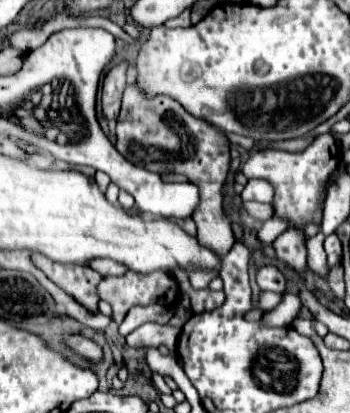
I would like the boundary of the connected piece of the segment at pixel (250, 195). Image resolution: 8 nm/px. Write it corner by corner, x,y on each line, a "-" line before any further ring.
248,180
248,184
244,186
240,198
242,198
244,202
256,200
256,202
272,204
272,200
274,200
274,188
272,188
272,184
266,182
266,180

